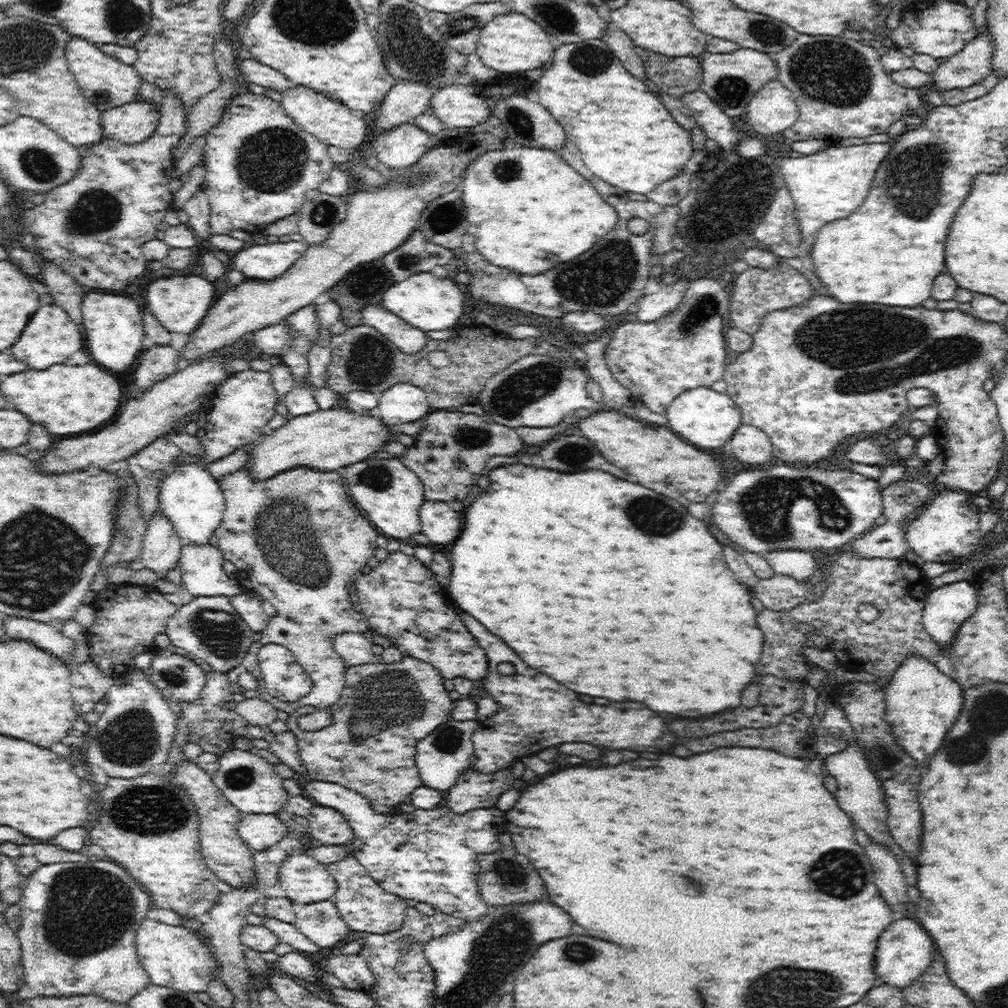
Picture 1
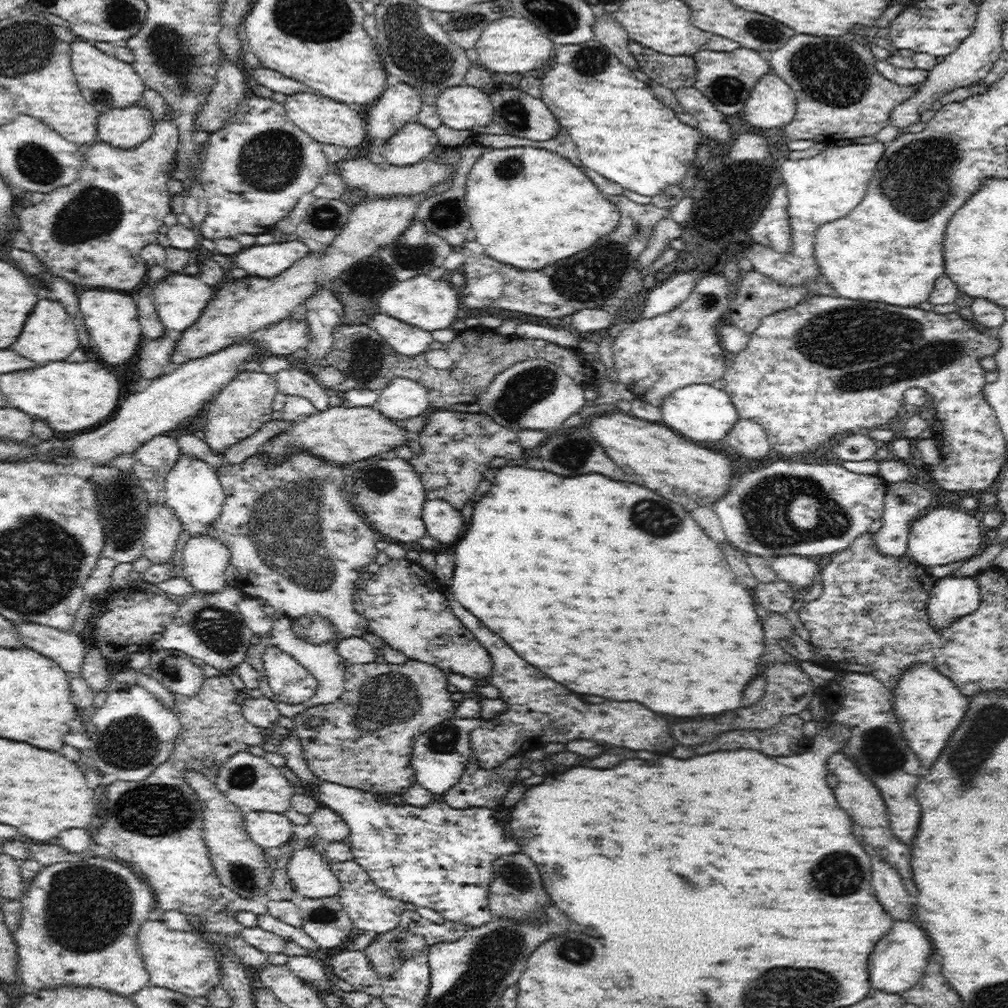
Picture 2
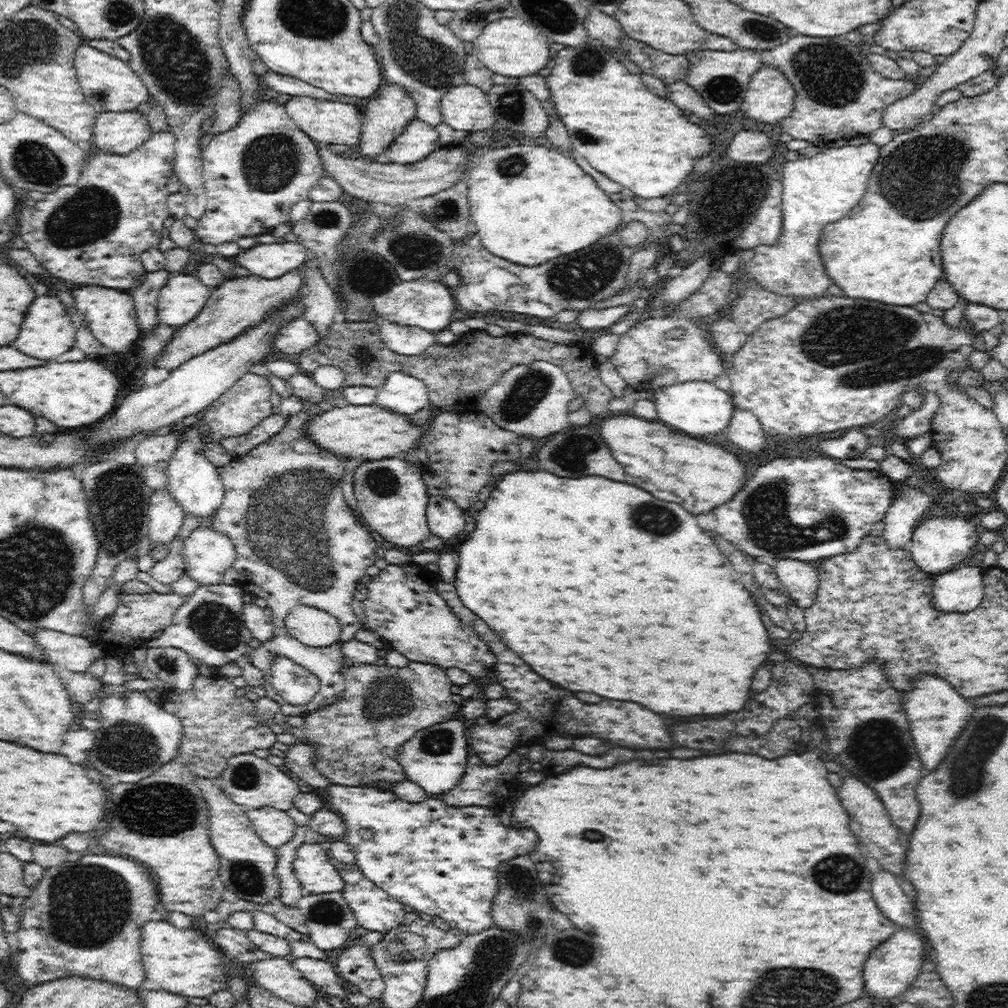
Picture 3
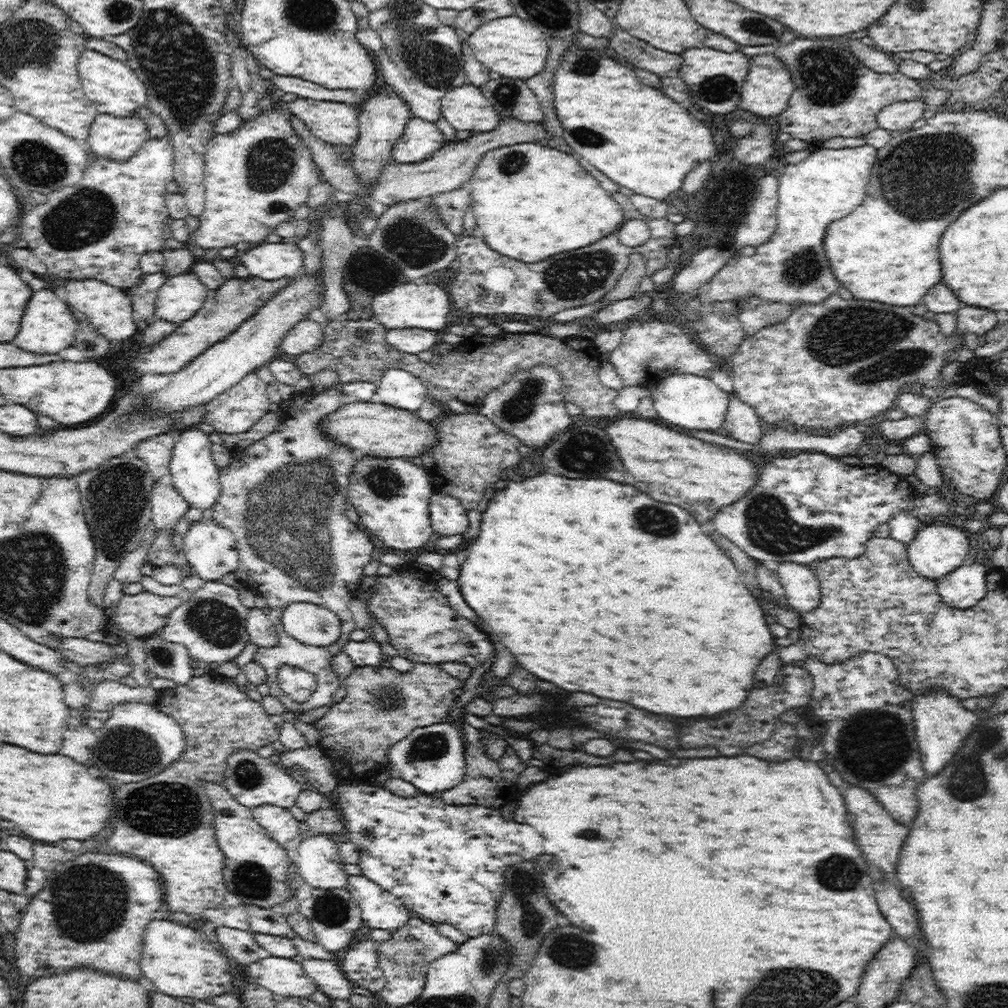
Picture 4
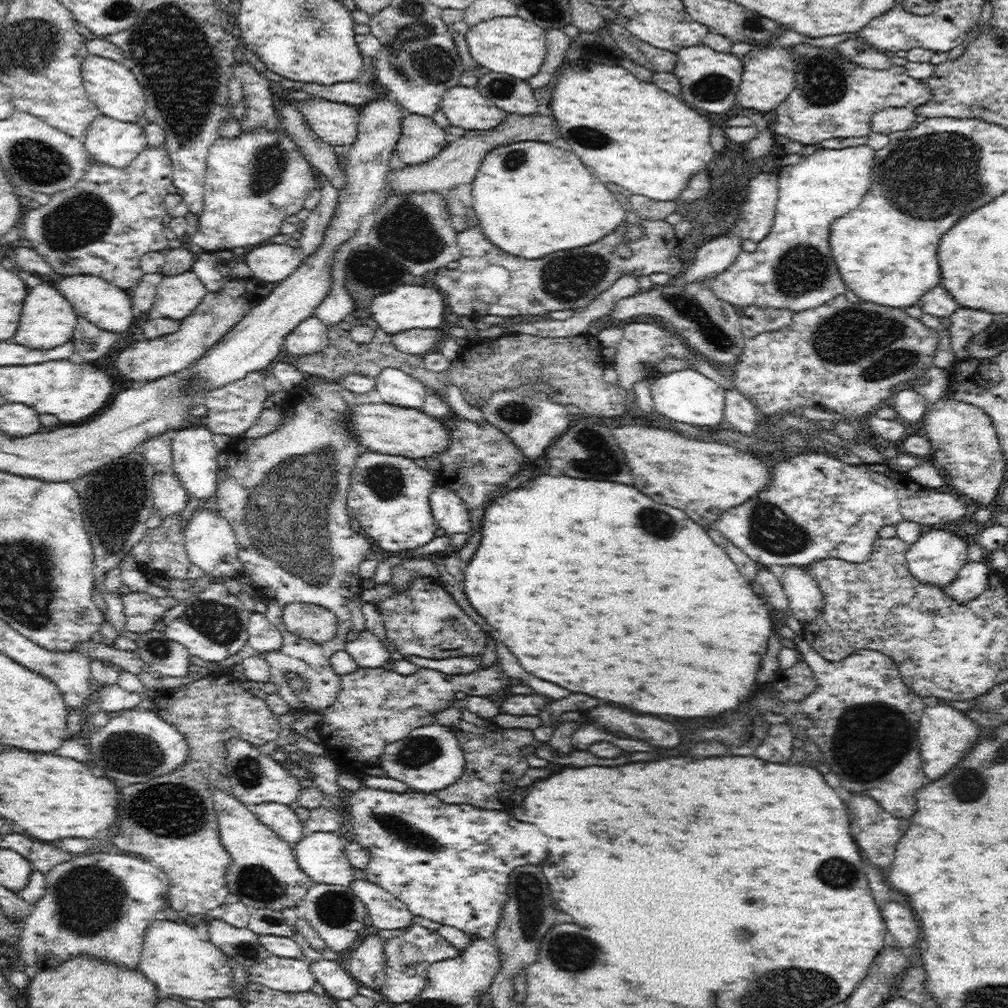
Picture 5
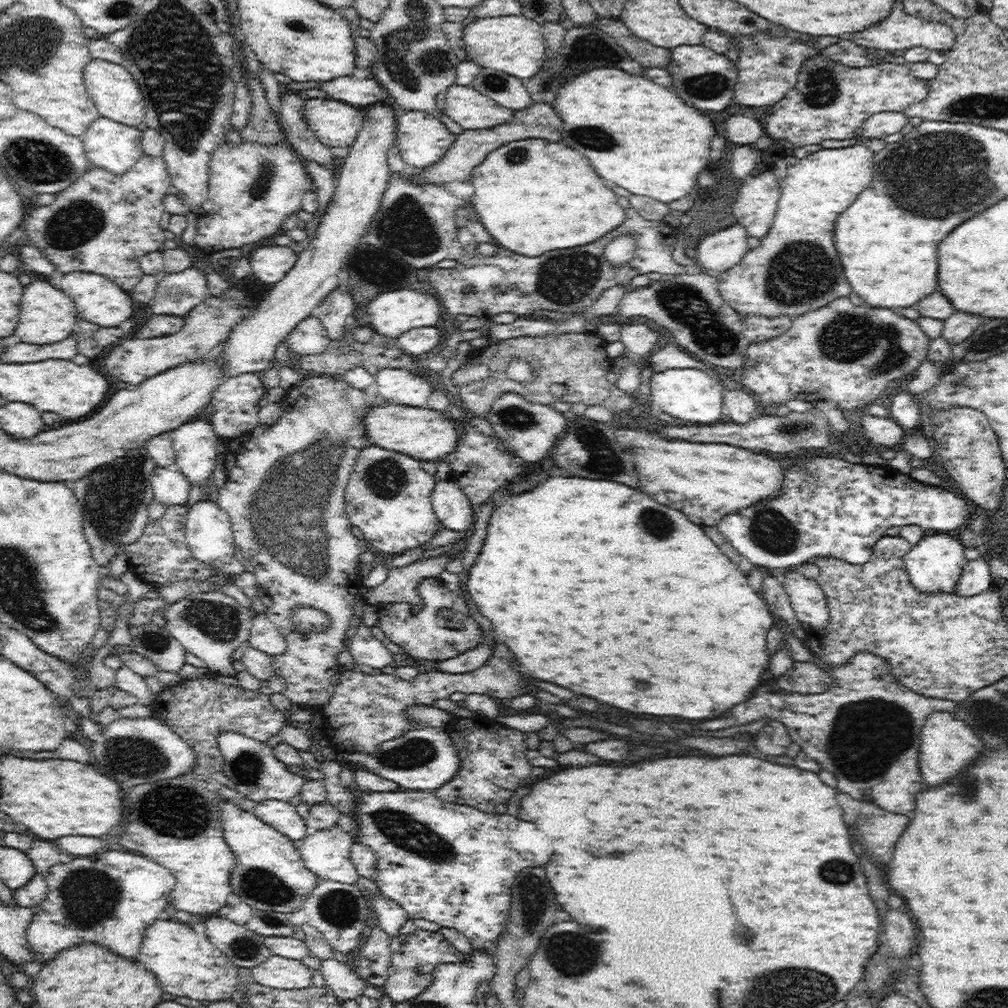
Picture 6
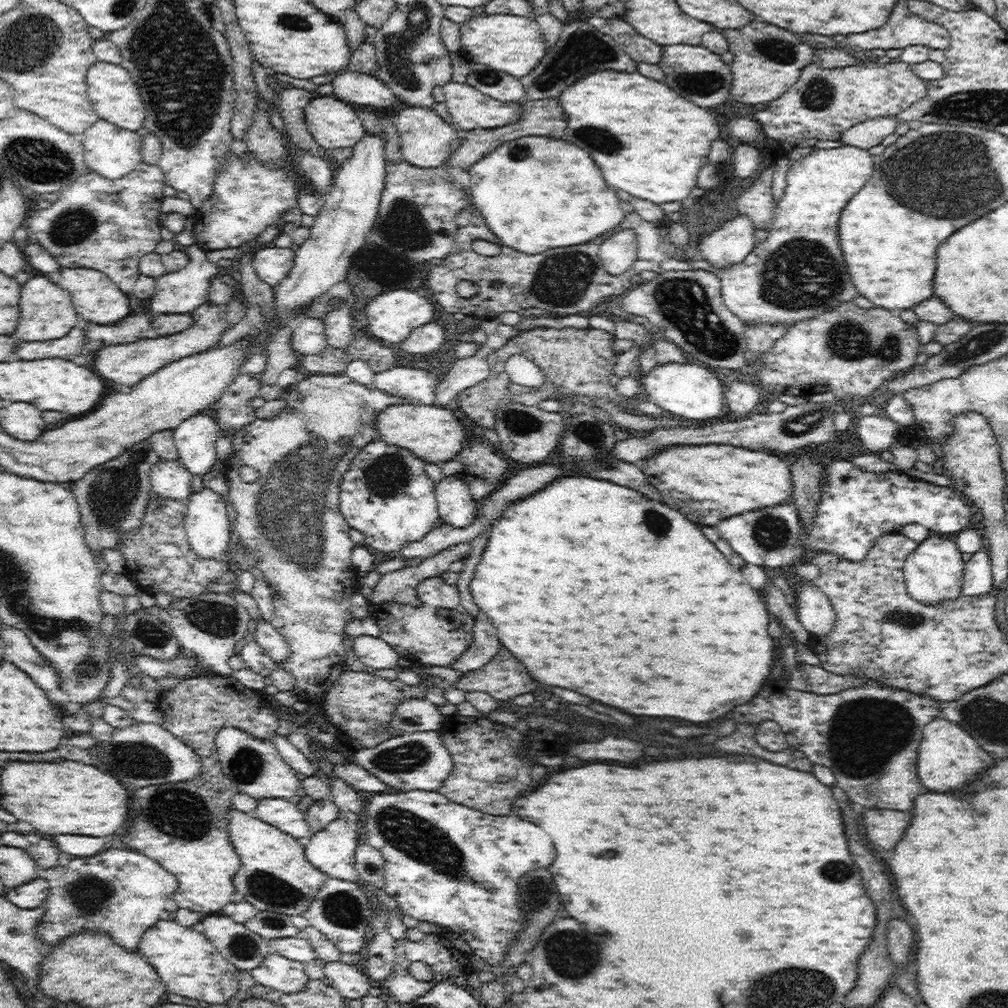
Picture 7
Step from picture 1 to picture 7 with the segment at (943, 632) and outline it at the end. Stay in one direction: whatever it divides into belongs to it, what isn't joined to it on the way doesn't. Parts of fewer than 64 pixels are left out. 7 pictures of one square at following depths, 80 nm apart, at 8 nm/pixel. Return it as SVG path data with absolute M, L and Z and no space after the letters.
M987 545L975 552L964 564L964 578L961 594L980 596L993 589L991 558Z

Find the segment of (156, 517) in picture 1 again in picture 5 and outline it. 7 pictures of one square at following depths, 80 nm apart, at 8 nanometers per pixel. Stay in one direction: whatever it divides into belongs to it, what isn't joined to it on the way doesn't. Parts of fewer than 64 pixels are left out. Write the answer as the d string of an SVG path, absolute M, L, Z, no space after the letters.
M155 472L151 484L153 494L153 505L157 508L162 519L180 514L186 503L189 494L182 486L181 480L172 472Z

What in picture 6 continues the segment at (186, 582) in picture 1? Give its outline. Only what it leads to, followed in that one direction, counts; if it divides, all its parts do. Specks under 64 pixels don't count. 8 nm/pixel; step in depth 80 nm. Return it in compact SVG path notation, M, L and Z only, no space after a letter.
M198 501L187 510L185 541L196 560L213 566L220 577L232 576L244 572L244 566L234 557L235 542L229 514L218 506L217 502Z

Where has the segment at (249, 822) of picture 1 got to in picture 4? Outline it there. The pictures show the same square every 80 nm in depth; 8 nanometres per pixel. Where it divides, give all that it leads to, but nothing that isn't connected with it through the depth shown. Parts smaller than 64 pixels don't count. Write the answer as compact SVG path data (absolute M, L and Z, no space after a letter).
M264 804L253 807L252 814L256 822L265 828L270 838L282 848L286 848L290 844L290 840L298 838L300 834L300 821L294 818L288 808Z

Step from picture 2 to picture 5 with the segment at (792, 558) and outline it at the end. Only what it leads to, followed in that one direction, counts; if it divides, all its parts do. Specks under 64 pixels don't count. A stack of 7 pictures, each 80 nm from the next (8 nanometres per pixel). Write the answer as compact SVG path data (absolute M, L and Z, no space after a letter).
M790 565L780 579L792 616L802 625L814 622L824 608L823 594L814 576L805 567Z

